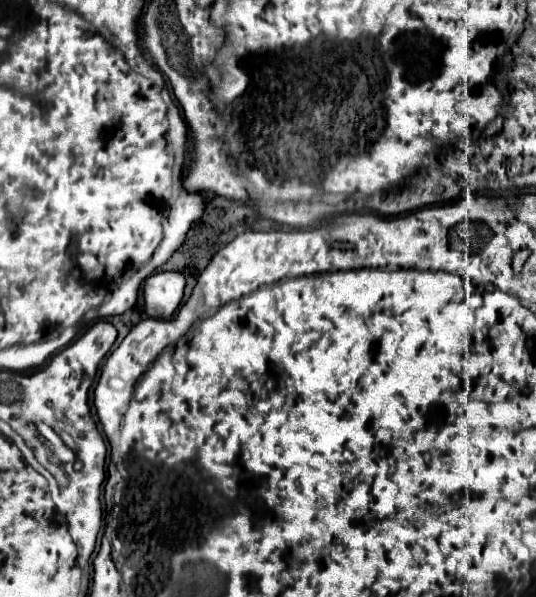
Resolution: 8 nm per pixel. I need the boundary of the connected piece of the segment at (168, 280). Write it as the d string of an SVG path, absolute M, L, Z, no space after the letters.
M156 272L144 282L146 314L152 318L170 318L182 302L186 278L178 272Z

